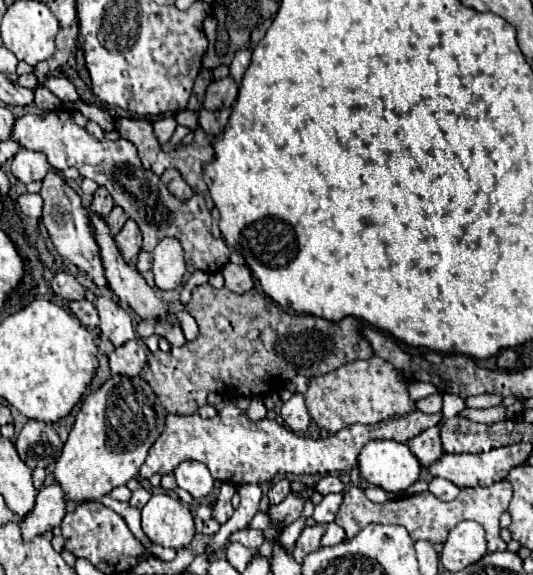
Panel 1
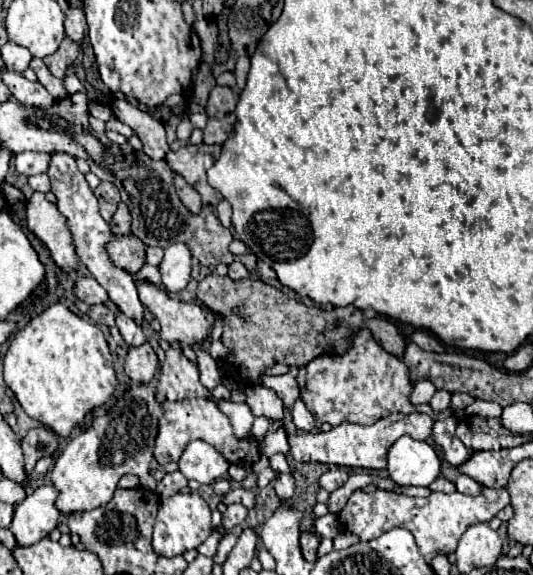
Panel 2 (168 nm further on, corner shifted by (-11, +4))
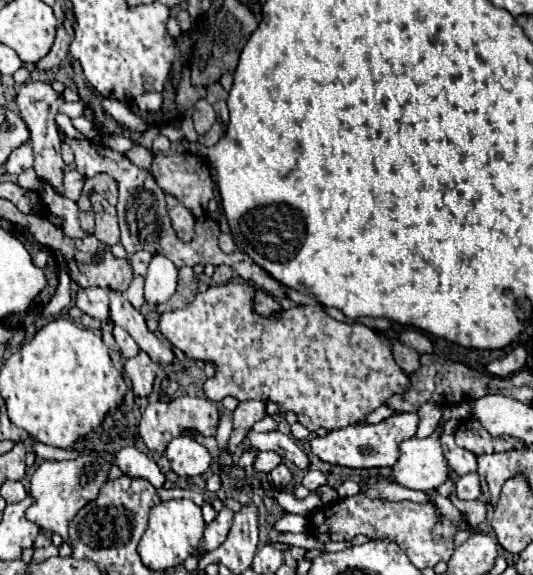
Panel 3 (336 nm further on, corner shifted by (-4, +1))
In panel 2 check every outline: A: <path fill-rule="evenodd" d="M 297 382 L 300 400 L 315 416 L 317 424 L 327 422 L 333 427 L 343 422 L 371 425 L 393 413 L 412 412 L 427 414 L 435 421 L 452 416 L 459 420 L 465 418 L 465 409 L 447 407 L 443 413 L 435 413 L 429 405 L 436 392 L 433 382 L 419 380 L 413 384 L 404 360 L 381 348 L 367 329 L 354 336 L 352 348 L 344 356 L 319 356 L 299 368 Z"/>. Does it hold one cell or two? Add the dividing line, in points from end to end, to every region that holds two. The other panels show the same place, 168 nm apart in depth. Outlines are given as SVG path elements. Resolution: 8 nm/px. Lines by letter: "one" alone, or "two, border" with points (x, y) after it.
A: two, border (414, 384), (409, 396), (410, 400), (417, 404), (428, 403)

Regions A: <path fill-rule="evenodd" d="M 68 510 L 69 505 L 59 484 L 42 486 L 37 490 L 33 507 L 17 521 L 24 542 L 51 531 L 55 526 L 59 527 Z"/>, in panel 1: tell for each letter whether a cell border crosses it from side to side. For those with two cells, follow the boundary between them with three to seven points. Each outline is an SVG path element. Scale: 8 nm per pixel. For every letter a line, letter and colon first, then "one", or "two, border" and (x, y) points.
A: one

